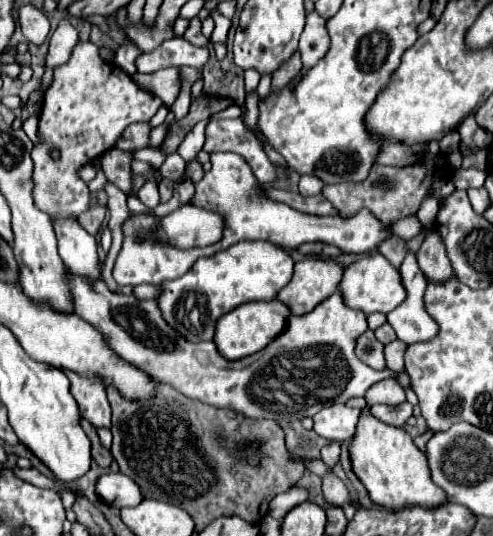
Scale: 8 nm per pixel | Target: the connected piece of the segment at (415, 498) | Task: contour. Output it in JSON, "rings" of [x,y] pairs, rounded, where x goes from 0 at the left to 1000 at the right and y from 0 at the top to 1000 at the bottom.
{"rings":[[[748,761],[732,765],[720,813],[708,828],[712,869],[724,892],[748,918],[748,929],[761,940],[781,948],[817,948],[817,944],[886,944],[907,933],[899,914],[874,896],[874,877],[862,847],[842,832],[838,817],[817,802],[789,795],[765,784]]]}

